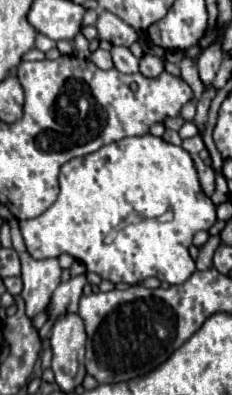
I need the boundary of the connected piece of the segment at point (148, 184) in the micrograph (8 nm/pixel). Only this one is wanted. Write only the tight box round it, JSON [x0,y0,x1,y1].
[20,134,216,284]

